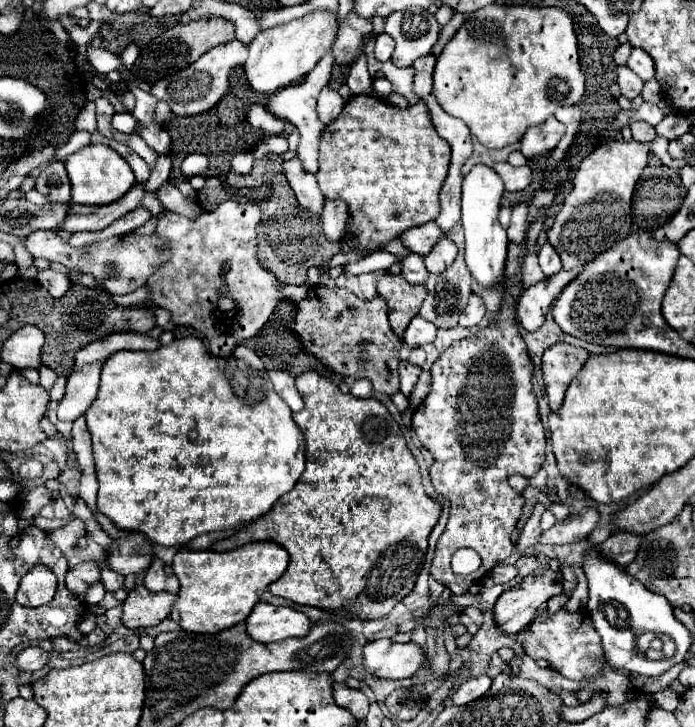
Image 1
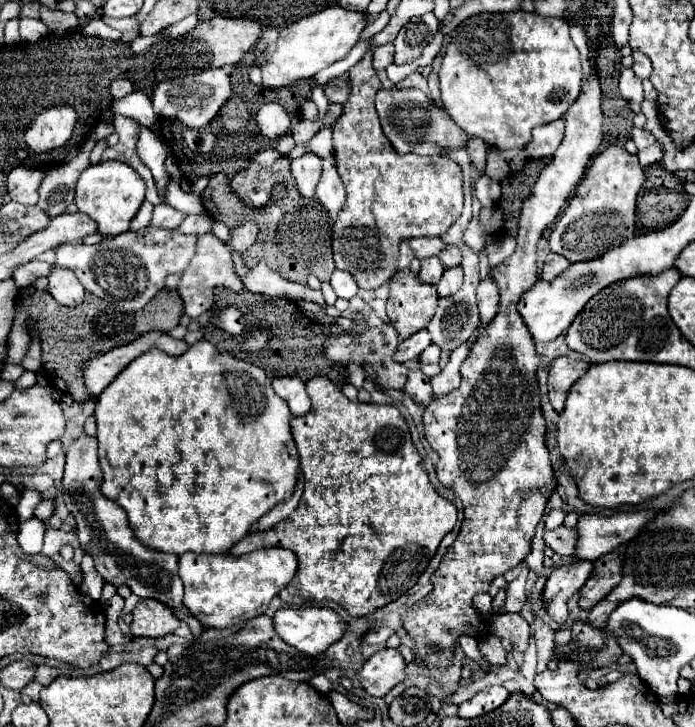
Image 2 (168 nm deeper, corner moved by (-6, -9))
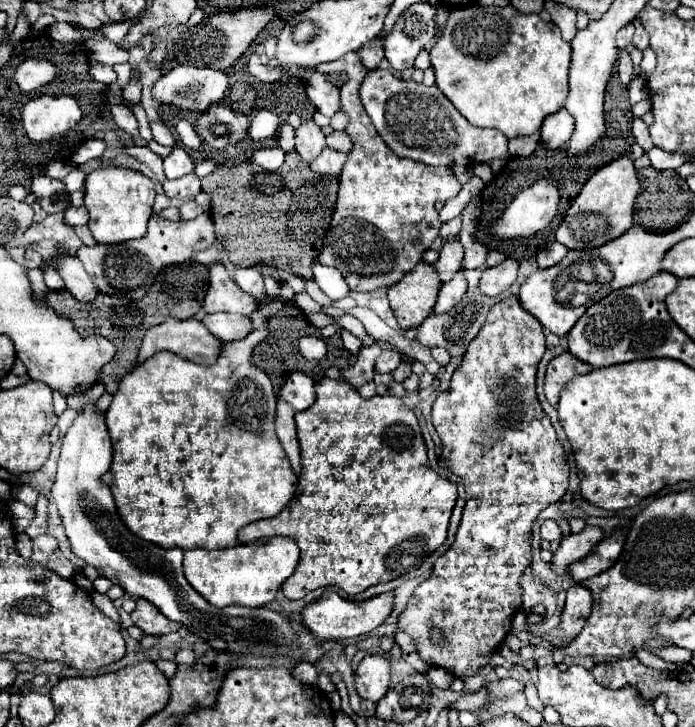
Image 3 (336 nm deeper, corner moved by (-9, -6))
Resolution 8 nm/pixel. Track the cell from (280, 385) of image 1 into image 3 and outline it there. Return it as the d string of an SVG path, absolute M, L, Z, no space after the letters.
M292 372L280 388L280 396L294 410L306 410L314 404L314 382L304 372Z

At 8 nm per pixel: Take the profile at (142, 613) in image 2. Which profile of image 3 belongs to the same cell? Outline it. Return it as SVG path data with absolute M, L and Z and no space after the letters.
M144 598L136 600L136 610L132 612L132 622L144 634L150 634L150 636L164 636L164 634L180 630L180 624L176 624L174 620L168 620L156 606L152 606Z

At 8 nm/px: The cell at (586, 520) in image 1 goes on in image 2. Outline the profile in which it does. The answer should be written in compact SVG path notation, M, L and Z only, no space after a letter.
M559 527L559 529L553 529L553 531L545 531L543 539L555 553L559 553L563 557L575 555L575 545L577 545L577 531L575 529Z

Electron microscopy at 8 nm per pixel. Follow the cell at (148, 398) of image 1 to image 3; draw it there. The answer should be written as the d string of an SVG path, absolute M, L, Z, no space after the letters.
M262 326L256 332L250 332L248 338L244 340L234 340L234 342L224 342L220 356L216 360L216 364L212 366L200 366L194 362L188 362L172 352L158 352L156 356L148 358L144 364L136 366L132 372L128 372L128 376L124 376L124 380L118 386L118 392L112 398L110 408L106 410L104 418L106 418L106 426L108 426L108 434L112 440L112 448L114 448L114 460L110 470L102 476L102 482L110 486L114 500L116 500L116 508L124 520L124 524L142 540L154 542L162 548L172 548L178 546L182 550L192 550L192 548L206 548L206 550L222 550L222 548L232 548L236 546L236 534L242 526L262 520L262 518L272 518L276 514L282 512L282 508L292 500L292 496L296 494L296 476L292 472L290 460L286 458L286 452L274 432L274 418L276 418L276 404L278 404L278 396L272 388L270 378L252 364L252 350L256 346L256 342L262 342L268 338L268 328Z

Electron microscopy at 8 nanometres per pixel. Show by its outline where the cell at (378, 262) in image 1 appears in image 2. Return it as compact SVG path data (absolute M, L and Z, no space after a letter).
M335 269L335 271L331 273L329 283L331 283L335 295L341 297L341 299L351 299L351 297L357 293L357 283L355 283L353 277L351 277L349 273L345 273L345 271Z

